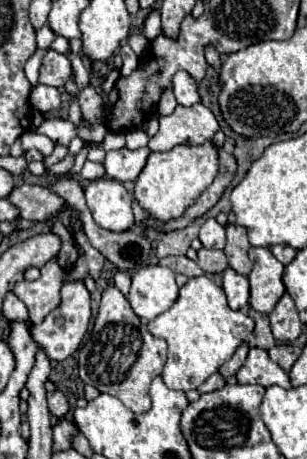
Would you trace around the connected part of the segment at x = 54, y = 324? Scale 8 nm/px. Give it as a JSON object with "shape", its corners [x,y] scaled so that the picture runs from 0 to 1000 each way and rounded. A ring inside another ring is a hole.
{"shape":[[[208,617],[202,660],[169,682],[156,682],[156,691],[130,708],[104,708],[98,725],[117,752],[137,756],[163,782],[208,786],[261,756],[274,725],[287,717],[287,699],[293,699],[293,638],[280,634],[274,617]]]}

